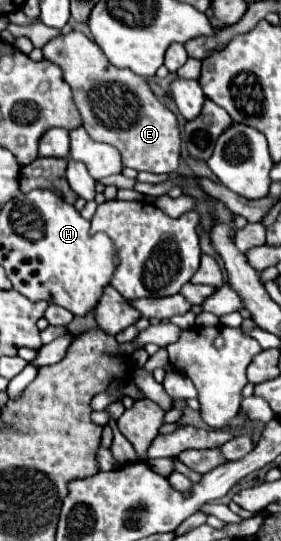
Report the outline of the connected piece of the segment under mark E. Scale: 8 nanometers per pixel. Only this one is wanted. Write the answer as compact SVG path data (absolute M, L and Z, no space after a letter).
M76 30L52 38L42 52L46 60L62 68L84 118L84 128L94 140L118 148L122 164L138 172L174 174L178 170L180 130L176 116L154 96L144 78L132 74L132 70L112 66L100 46Z

